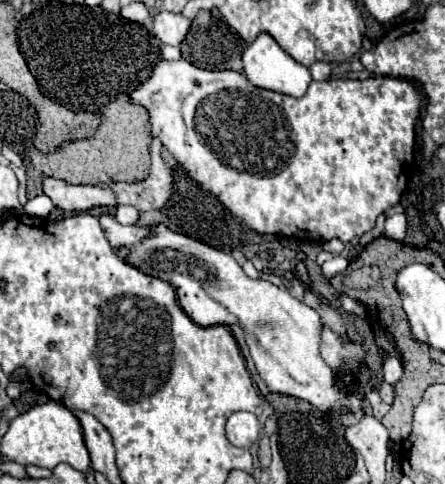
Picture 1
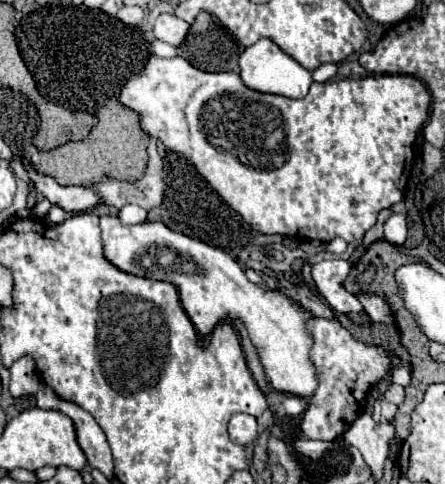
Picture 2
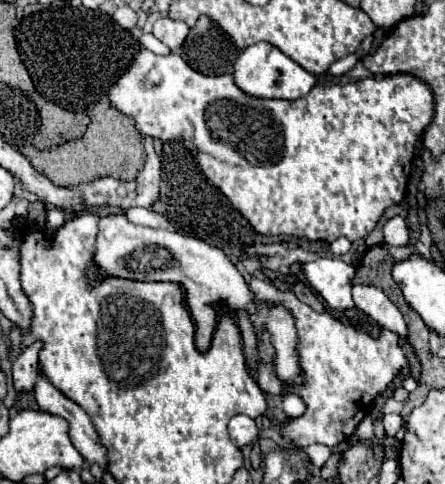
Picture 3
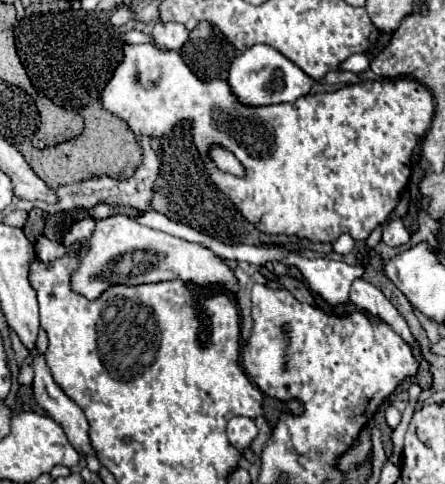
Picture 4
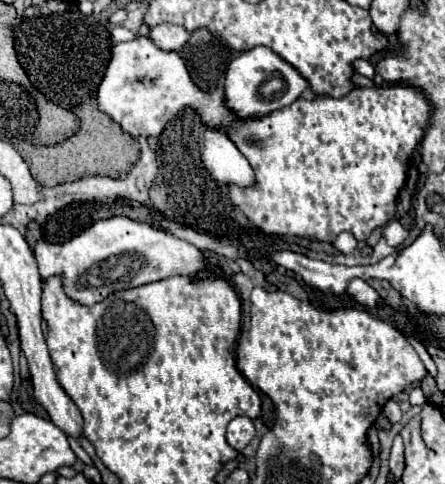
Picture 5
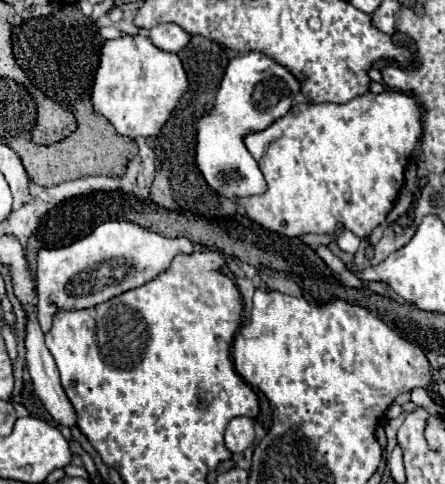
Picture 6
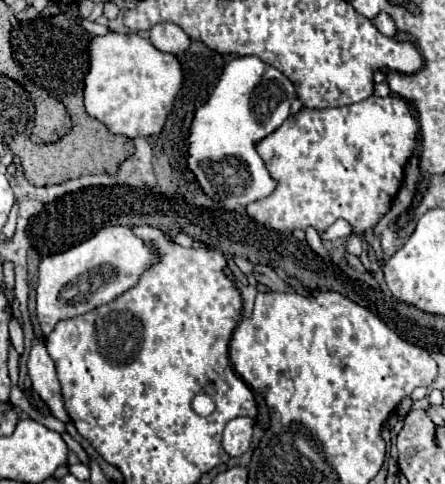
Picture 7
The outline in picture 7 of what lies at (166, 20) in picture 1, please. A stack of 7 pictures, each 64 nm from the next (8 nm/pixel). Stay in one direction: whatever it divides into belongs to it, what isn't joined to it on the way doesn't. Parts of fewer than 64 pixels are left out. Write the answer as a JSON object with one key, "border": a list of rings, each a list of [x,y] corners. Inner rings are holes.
{"border":[[[156,24],[150,30],[150,42],[160,52],[168,52],[168,54],[182,54],[190,46],[190,38],[176,24]]]}

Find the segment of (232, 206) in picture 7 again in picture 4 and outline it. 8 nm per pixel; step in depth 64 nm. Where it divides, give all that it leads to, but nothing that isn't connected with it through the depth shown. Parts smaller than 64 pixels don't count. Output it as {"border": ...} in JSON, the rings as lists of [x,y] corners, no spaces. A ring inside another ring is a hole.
{"border":[[[256,44],[256,46],[248,48],[244,54],[240,54],[230,64],[228,84],[240,104],[244,104],[244,106],[272,106],[272,104],[294,102],[296,98],[306,96],[310,92],[314,80],[310,76],[306,76],[294,62],[290,62],[286,56],[282,56],[272,46]],[[212,146],[210,152],[208,152],[208,156],[210,156],[210,160],[216,164],[216,168],[218,168],[220,172],[232,174],[232,176],[236,176],[236,178],[242,178],[242,176],[246,174],[244,164],[242,164],[230,150],[226,150],[224,146]]]}

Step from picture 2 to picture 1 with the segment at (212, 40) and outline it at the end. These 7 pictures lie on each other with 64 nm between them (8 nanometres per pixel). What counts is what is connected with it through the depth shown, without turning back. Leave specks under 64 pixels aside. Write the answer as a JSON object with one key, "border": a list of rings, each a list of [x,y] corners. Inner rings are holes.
{"border":[[[200,10],[192,20],[190,32],[180,44],[182,58],[206,70],[236,70],[242,72],[242,44],[236,34],[222,28],[212,12]]]}

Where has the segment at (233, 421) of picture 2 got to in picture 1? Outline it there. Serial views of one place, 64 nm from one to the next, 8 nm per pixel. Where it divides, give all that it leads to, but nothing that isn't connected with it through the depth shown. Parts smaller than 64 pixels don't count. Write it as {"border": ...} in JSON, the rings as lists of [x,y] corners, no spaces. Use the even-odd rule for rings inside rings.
{"border":[[[234,412],[226,422],[226,436],[234,446],[250,448],[260,434],[260,422],[250,412]]]}

